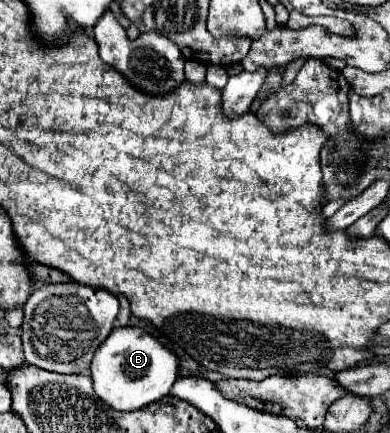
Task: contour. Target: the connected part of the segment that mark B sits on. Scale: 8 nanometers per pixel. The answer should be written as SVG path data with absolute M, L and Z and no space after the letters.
M115 327L95 351L91 379L95 393L117 411L137 411L165 397L179 373L179 357L141 327Z

